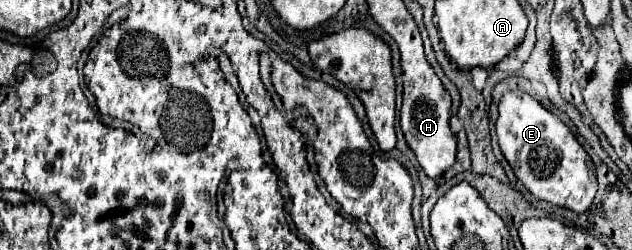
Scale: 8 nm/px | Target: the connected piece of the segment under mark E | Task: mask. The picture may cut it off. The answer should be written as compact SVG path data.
M513 90L499 102L495 132L505 160L533 198L567 208L575 214L589 210L597 194L595 164L555 114L547 112L533 96Z

